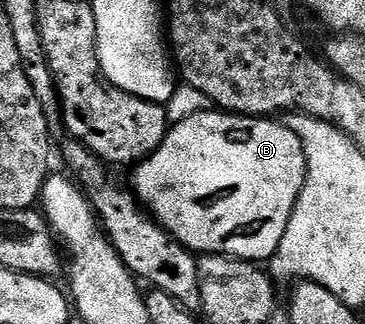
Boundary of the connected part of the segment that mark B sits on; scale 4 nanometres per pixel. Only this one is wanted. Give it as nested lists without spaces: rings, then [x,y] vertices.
[[[211,108],[204,110],[196,116],[188,116],[188,120],[180,120],[173,123],[166,131],[166,138],[156,148],[156,152],[144,161],[137,163],[133,167],[134,186],[133,193],[137,201],[143,207],[148,208],[155,222],[159,222],[182,246],[198,256],[208,254],[222,254],[226,258],[233,258],[243,262],[253,262],[255,264],[265,263],[273,258],[284,232],[288,228],[288,220],[292,216],[292,208],[300,196],[300,192],[306,183],[306,157],[302,141],[281,121],[271,120],[266,116],[243,116],[240,114],[228,114],[219,112]]]

